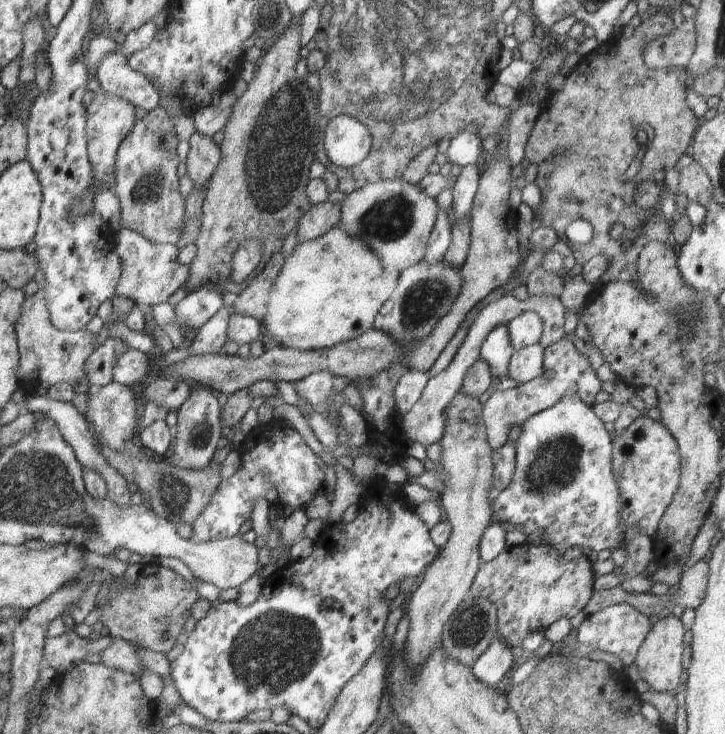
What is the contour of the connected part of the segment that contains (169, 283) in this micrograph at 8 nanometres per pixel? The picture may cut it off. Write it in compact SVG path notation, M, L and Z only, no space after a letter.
M120 228L115 236L116 252L122 260L122 274L117 286L117 294L134 300L141 306L158 305L166 303L168 298L180 290L188 278L190 278L190 268L182 266L178 262L177 245L165 245L153 243L144 238L141 234L128 228Z

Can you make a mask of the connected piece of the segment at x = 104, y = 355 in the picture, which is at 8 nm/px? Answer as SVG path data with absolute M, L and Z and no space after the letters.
M108 337L104 344L98 346L84 363L86 378L92 387L106 386L112 381L112 366L118 362L116 358L128 348L118 338Z

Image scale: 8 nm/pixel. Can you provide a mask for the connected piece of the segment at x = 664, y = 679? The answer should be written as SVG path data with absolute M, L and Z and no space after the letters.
M667 613L652 626L652 630L638 649L635 663L639 670L639 678L644 680L652 690L677 692L681 688L682 651L684 644L684 626L673 614Z

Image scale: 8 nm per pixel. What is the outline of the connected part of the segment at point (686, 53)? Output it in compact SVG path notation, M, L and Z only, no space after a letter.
M694 19L686 20L675 27L674 32L655 38L644 50L644 62L653 69L686 69L696 48Z

